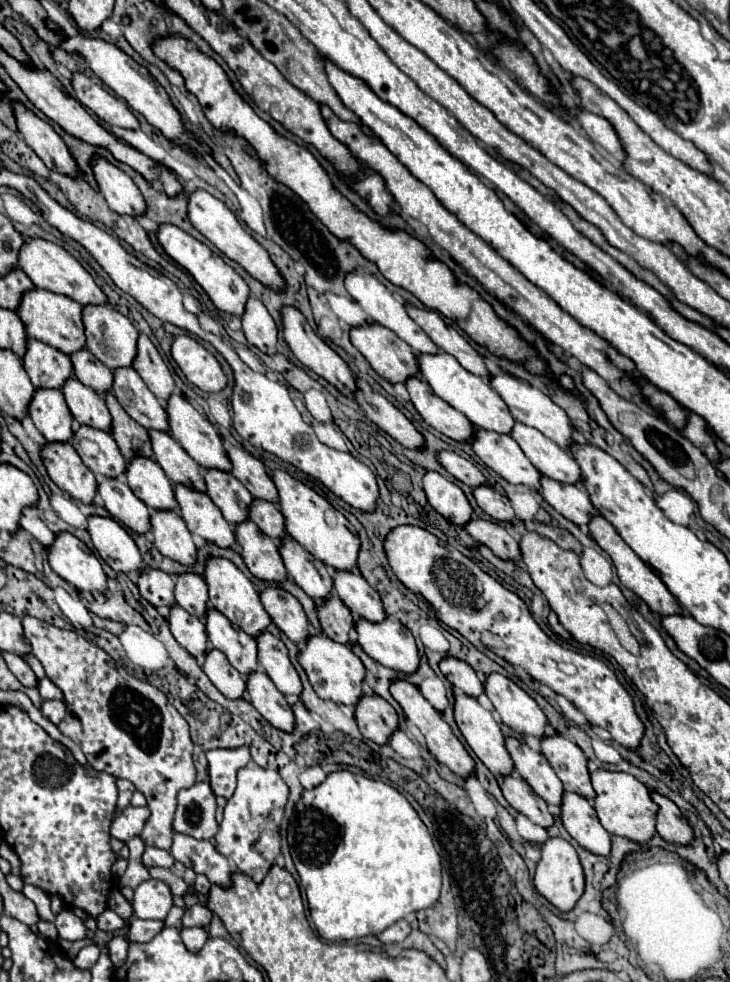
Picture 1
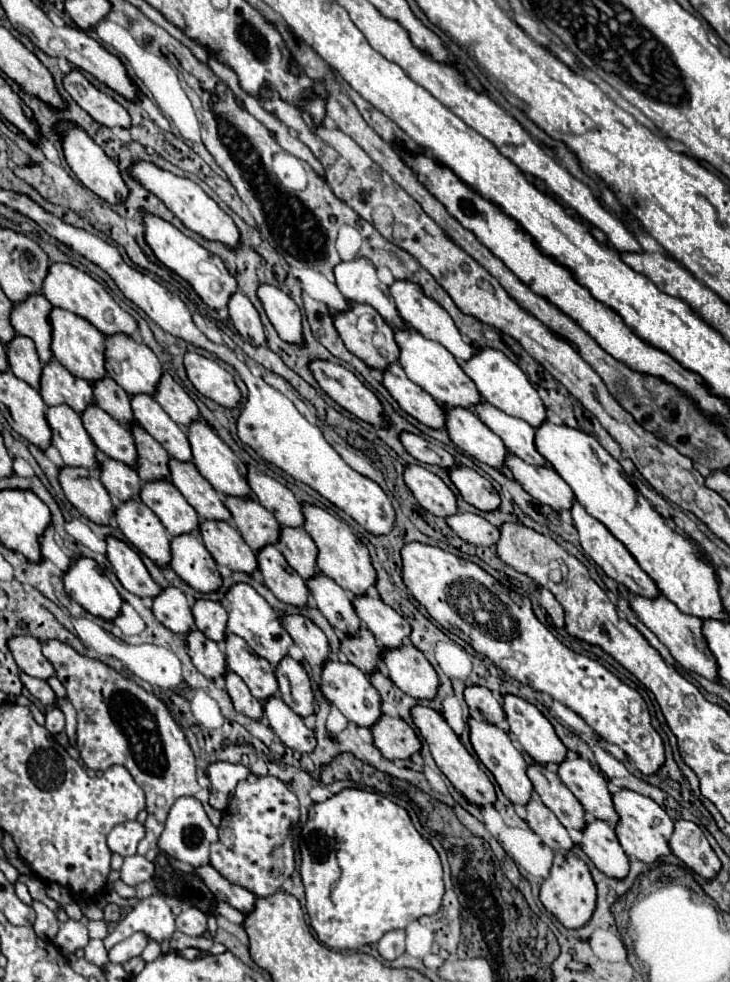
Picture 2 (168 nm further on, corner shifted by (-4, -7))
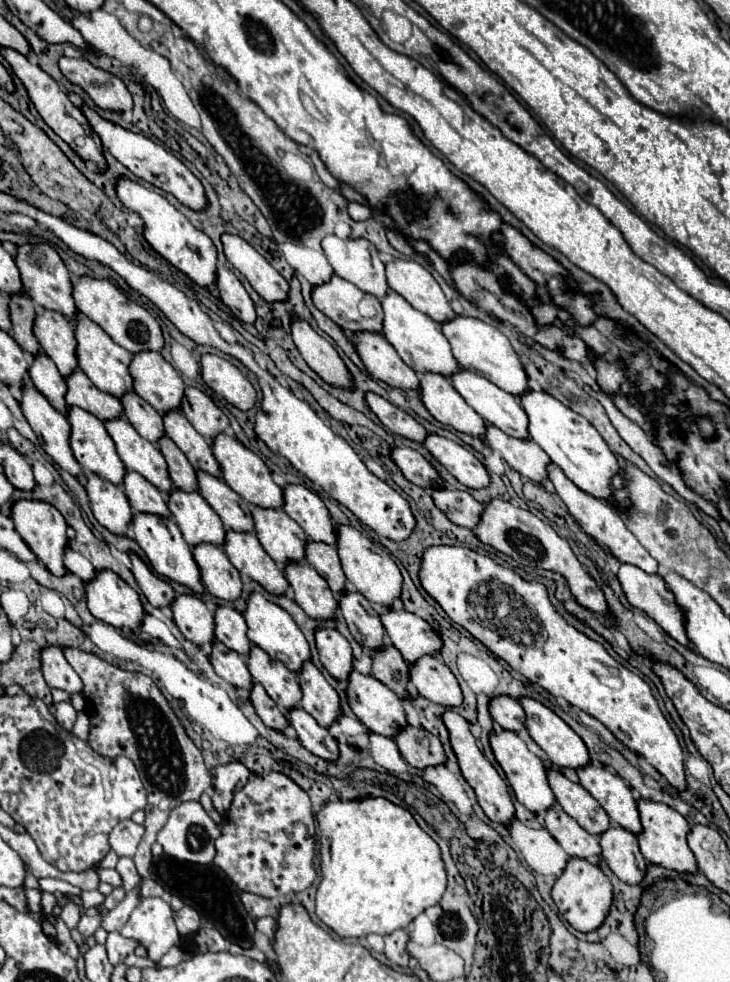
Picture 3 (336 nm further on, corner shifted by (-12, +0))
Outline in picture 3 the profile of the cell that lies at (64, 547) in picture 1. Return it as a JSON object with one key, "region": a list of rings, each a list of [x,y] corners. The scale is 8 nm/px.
{"region":[[[101,570],[85,584],[89,612],[115,628],[137,628],[143,618],[139,594],[113,570]]]}

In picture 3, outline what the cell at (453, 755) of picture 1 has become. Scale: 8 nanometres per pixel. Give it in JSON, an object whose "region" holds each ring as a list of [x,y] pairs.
{"region":[[[445,710],[445,714],[443,714],[443,724],[445,724],[445,728],[449,730],[451,748],[453,748],[455,756],[457,756],[461,774],[463,774],[463,778],[469,782],[469,786],[475,790],[475,796],[477,796],[479,806],[483,808],[483,812],[487,814],[489,820],[507,824],[507,822],[513,818],[513,814],[515,814],[511,796],[509,796],[509,792],[507,792],[507,784],[505,784],[505,780],[499,776],[499,772],[491,766],[491,762],[483,756],[483,752],[477,748],[477,742],[475,742],[475,738],[473,738],[471,732],[469,732],[469,722],[467,722],[463,716],[459,716],[457,712]]]}

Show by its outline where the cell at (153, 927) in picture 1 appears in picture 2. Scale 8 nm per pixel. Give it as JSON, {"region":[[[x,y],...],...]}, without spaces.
{"region":[[[131,935],[129,939],[125,939],[125,941],[117,943],[115,947],[111,947],[111,949],[107,951],[107,957],[109,957],[111,963],[123,965],[123,963],[129,961],[131,957],[141,955],[141,951],[145,949],[145,945],[147,945],[145,935]]]}

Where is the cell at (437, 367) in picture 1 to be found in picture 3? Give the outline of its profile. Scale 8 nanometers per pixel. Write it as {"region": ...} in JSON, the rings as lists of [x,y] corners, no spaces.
{"region":[[[389,290],[387,298],[383,298],[381,304],[385,312],[383,336],[397,350],[397,354],[409,368],[413,368],[419,376],[425,376],[425,372],[437,372],[447,378],[449,372],[457,372],[457,368],[461,368],[449,348],[449,340],[445,340],[445,334],[441,332],[441,326],[437,322],[433,322],[423,312],[415,310],[403,296],[399,296],[393,290]]]}

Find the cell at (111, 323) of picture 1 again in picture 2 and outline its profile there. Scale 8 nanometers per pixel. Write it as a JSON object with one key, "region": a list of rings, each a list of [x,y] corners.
{"region":[[[115,335],[113,339],[107,337],[105,341],[105,357],[107,357],[107,373],[109,377],[127,391],[129,397],[133,395],[139,395],[139,393],[145,393],[145,395],[155,395],[157,391],[157,385],[159,385],[159,379],[163,377],[163,365],[161,361],[157,359],[157,355],[145,345],[145,343],[139,343],[135,339],[125,339],[125,335]]]}

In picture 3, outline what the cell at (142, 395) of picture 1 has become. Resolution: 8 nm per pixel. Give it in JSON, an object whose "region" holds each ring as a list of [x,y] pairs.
{"region":[[[179,410],[163,412],[161,416],[165,424],[165,434],[179,446],[179,450],[187,456],[191,466],[195,470],[205,470],[221,478],[221,470],[213,456],[211,444],[189,424],[189,420]]]}

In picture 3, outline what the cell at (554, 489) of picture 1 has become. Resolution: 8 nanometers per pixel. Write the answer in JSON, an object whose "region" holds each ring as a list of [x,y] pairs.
{"region":[[[487,424],[487,434],[485,434],[485,444],[499,452],[501,458],[515,468],[521,476],[533,480],[533,482],[543,482],[549,478],[549,468],[551,460],[545,454],[543,448],[539,448],[533,440],[517,440],[495,428],[493,424]]]}

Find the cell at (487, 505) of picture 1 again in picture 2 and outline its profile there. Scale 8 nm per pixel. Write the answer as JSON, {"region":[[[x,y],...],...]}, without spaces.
{"region":[[[457,465],[447,469],[453,485],[459,489],[461,497],[471,503],[473,507],[481,509],[481,511],[493,511],[499,507],[499,495],[493,489],[493,485],[479,475],[477,471],[465,467],[465,465]]]}

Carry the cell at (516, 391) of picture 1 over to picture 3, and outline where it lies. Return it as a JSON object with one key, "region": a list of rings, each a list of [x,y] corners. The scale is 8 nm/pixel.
{"region":[[[457,316],[455,320],[441,324],[441,328],[443,328],[443,334],[447,336],[453,356],[457,358],[461,368],[469,368],[469,372],[477,372],[479,376],[485,376],[487,380],[493,380],[493,384],[497,384],[501,390],[505,390],[513,396],[521,396],[521,392],[525,392],[525,388],[529,388],[527,372],[525,372],[519,356],[515,354],[507,336],[503,332],[499,332],[495,326],[475,320],[475,318]]]}

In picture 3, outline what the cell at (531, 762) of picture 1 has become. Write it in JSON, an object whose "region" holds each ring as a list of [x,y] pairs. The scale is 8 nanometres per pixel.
{"region":[[[555,768],[547,770],[547,778],[549,778],[549,786],[551,786],[559,806],[571,818],[575,818],[581,828],[585,828],[589,834],[601,834],[609,828],[607,812],[599,806],[599,802],[581,784],[567,780]]]}

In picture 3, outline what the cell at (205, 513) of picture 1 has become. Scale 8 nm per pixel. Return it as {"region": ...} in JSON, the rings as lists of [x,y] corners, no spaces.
{"region":[[[227,530],[223,550],[231,564],[249,578],[257,580],[267,592],[271,594],[283,594],[287,588],[287,580],[283,576],[283,570],[265,556],[265,550],[261,548],[257,536],[253,532],[233,532]]]}

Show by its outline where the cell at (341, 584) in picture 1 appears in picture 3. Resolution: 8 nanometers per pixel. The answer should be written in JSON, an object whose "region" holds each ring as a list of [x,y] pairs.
{"region":[[[391,608],[387,614],[381,614],[381,622],[393,646],[407,662],[415,662],[419,656],[439,652],[441,648],[439,634],[423,618],[407,610]]]}

